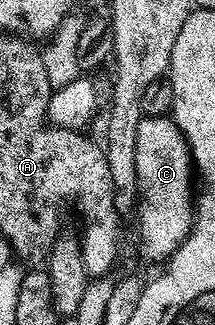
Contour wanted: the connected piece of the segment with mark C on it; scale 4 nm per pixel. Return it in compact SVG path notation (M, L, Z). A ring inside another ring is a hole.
M169 116L140 117L135 144L135 176L137 215L139 214L139 250L147 258L166 260L179 249L193 225L193 194L191 198L193 163L191 149L177 124Z

